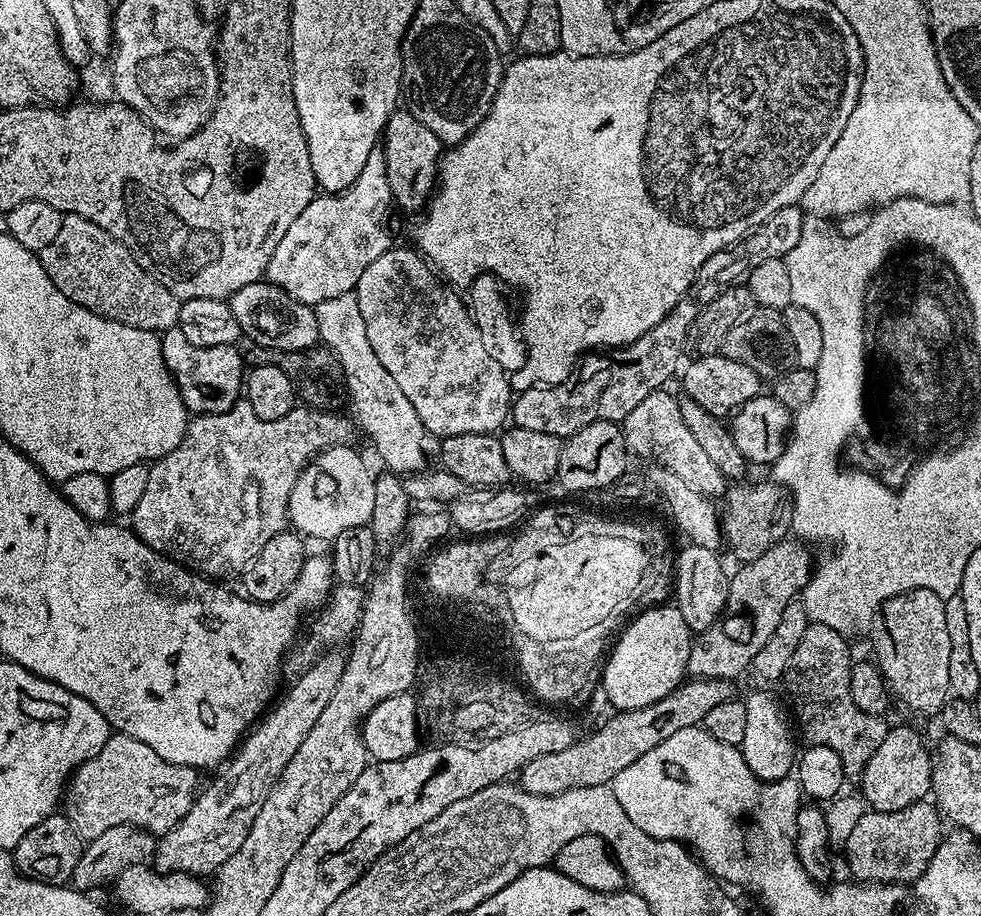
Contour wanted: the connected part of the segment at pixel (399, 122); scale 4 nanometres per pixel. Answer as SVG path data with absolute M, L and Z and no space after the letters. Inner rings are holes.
M397 110L393 112L392 117L386 122L382 133L382 147L384 149L384 157L386 158L386 178L390 178L390 190L392 191L395 207L399 211L401 208L404 212L418 211L417 213L419 213L429 203L430 197L433 195L438 183L440 162L442 159L442 145L440 140L434 134L434 130L422 126L422 122L418 122L418 118L414 118L412 112Z

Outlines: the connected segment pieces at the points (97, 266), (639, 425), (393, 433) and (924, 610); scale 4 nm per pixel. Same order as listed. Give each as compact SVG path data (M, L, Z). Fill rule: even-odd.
M64 216L62 226L54 242L38 253L50 282L78 306L86 306L102 318L122 322L126 326L138 326L138 330L150 330L163 334L180 322L181 301L162 282L158 282L130 254L130 250L118 238L106 234L102 226L94 226L81 216Z
M668 390L649 394L642 402L638 402L638 406L634 406L630 414L626 414L622 427L628 451L633 457L641 456L644 460L652 460L648 462L655 467L678 474L678 478L682 478L682 482L686 482L690 490L698 490L698 494L709 498L724 496L726 477L722 470L718 470L718 466L714 466L714 462L710 462L701 444L694 439L694 434L690 434L686 422L682 422L680 400L672 397Z
M355 291L338 294L338 298L326 298L321 304L315 305L315 309L320 344L331 352L342 370L346 396L350 404L352 400L351 415L359 431L361 428L372 439L372 444L376 447L381 462L388 467L385 469L389 473L423 472L426 468L426 433L422 426L422 418L418 418L418 410L410 406L410 398L402 394L398 382L394 382L386 366L382 366L378 354L374 354L373 348L370 347L370 338L366 334L366 318L362 318Z
M906 590L887 600L878 613L878 620L884 623L884 632L892 643L892 648L880 648L874 655L891 695L896 696L912 712L939 713L950 699L950 634L946 631L946 606L944 599L934 590Z

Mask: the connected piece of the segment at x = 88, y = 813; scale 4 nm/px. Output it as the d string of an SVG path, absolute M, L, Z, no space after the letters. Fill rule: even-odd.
M109 735L106 746L76 769L62 796L62 815L74 826L81 841L98 838L111 827L128 824L151 834L166 834L184 817L198 795L197 769L158 758L138 738Z

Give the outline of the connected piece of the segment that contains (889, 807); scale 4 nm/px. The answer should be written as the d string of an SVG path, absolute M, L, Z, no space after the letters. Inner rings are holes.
M889 727L882 746L874 750L870 762L866 762L866 770L860 775L859 795L873 812L893 812L916 804L932 791L933 759L930 748L914 729Z

